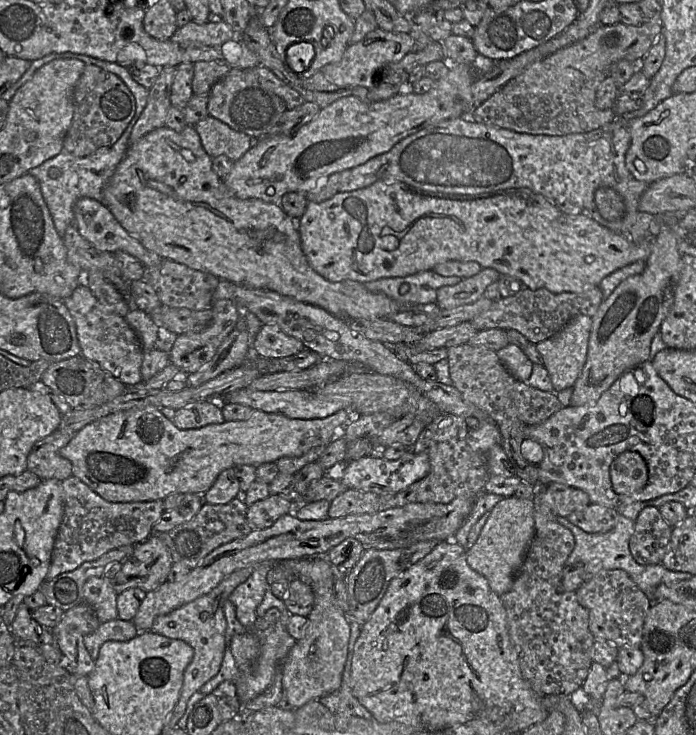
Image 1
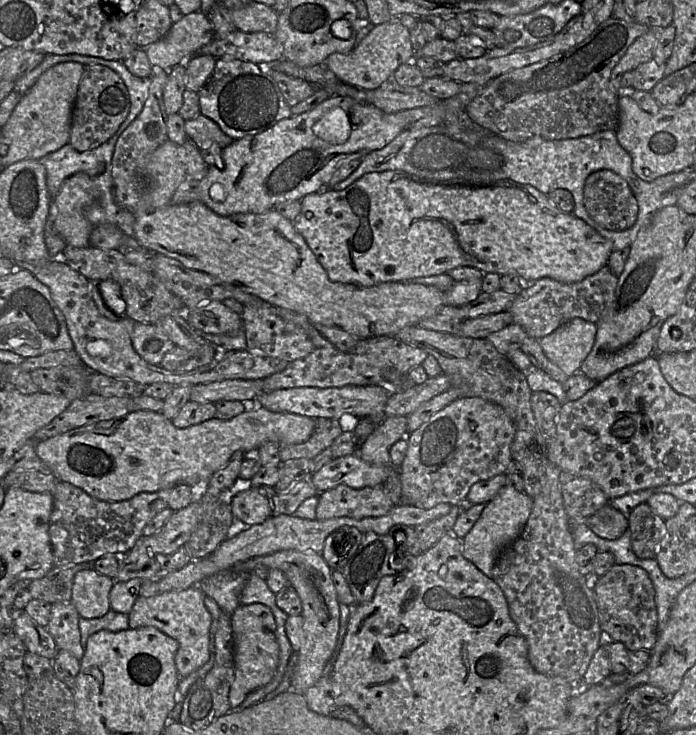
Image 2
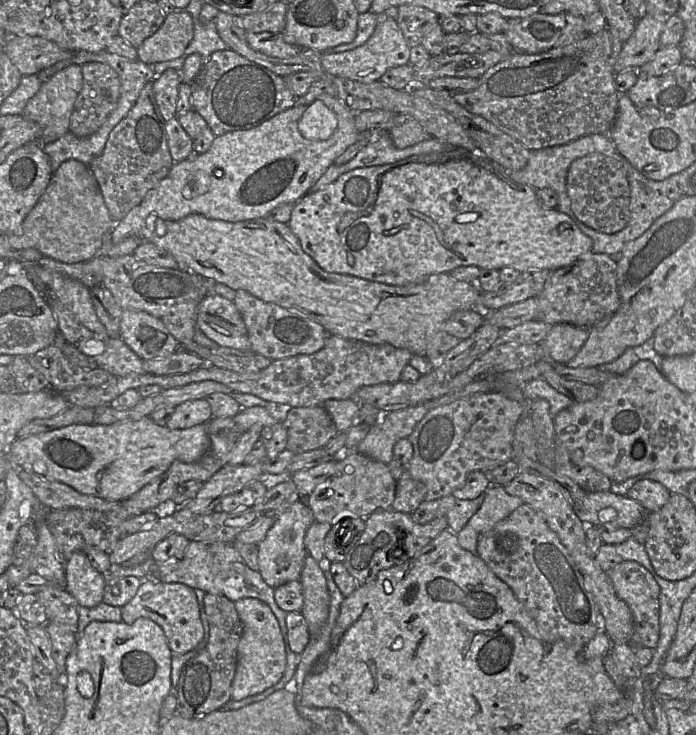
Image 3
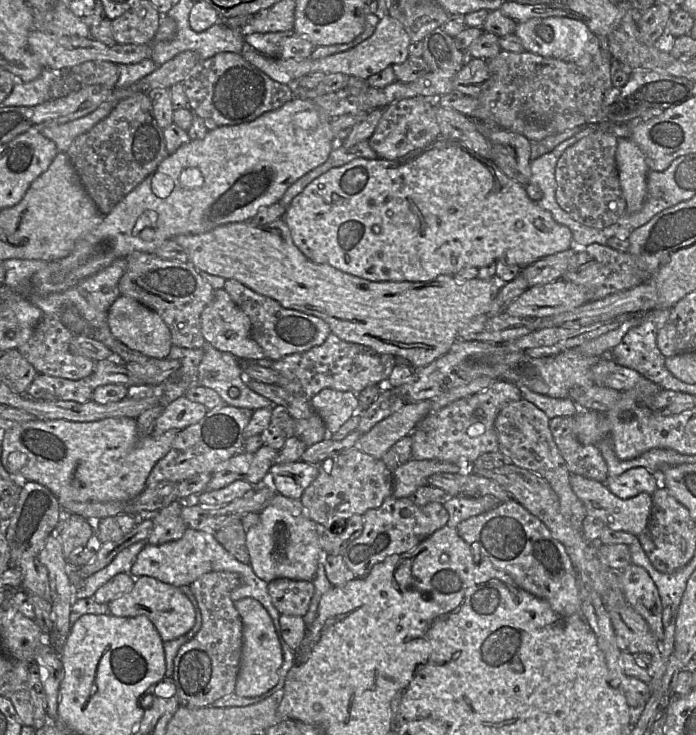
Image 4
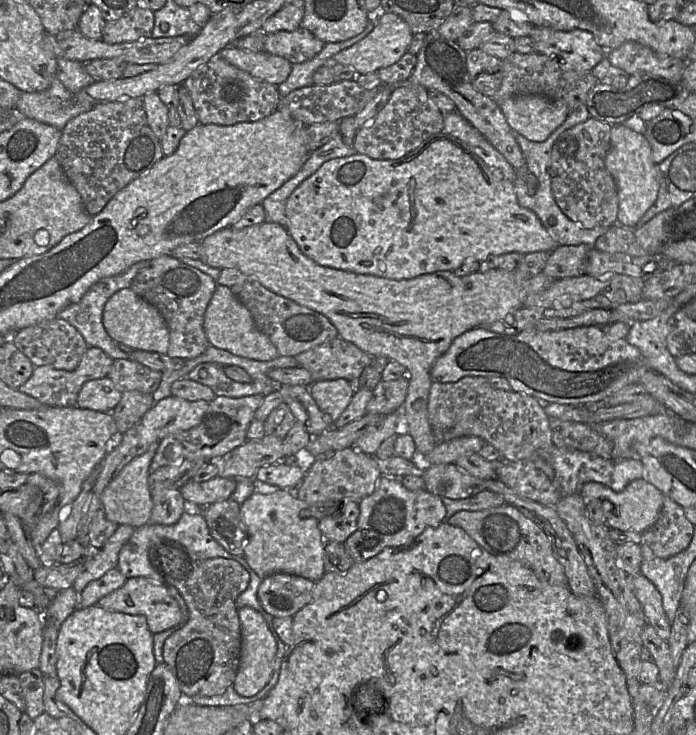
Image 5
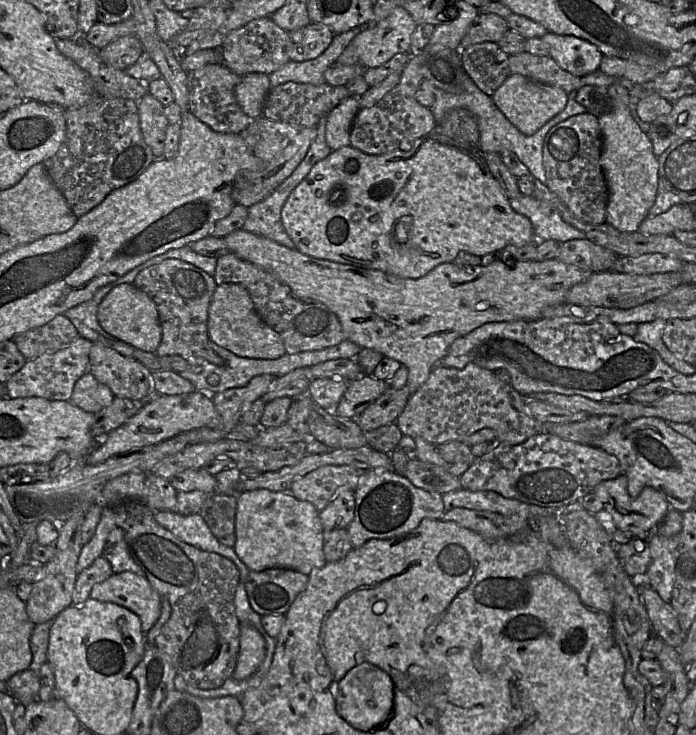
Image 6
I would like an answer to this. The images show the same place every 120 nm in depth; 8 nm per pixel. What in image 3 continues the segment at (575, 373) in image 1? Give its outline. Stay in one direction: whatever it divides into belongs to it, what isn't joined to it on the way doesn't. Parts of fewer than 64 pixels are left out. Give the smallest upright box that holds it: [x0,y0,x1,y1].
[540,323,589,365]

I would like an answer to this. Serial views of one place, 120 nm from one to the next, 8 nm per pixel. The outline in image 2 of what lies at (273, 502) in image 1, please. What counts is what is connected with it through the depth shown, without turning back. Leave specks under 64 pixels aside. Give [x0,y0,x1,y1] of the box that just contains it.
[231,483,276,526]

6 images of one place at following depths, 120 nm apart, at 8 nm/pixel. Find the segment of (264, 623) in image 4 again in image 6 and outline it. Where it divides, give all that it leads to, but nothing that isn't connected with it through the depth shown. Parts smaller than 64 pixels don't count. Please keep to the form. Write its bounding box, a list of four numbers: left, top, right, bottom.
[233,623,266,680]

